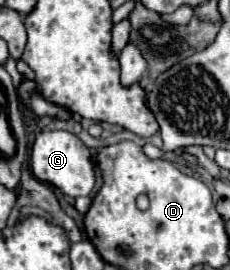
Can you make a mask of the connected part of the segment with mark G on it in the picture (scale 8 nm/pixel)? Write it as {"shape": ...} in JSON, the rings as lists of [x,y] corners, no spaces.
{"shape":[[[41,131],[31,145],[31,171],[41,183],[51,183],[65,195],[79,197],[89,195],[95,187],[95,171],[91,165],[91,151],[67,131]]]}

